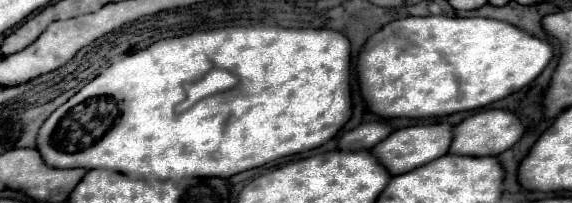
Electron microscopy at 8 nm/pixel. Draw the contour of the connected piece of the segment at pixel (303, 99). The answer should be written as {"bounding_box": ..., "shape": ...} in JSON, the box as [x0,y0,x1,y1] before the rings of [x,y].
{"bounding_box":[37,24,351,180],"shape":[[[267,24],[197,30],[187,36],[159,40],[159,44],[153,42],[149,48],[113,62],[45,120],[37,136],[37,150],[45,164],[55,168],[107,168],[151,180],[183,176],[227,178],[329,142],[351,118],[351,78],[351,42],[343,32]]]}

